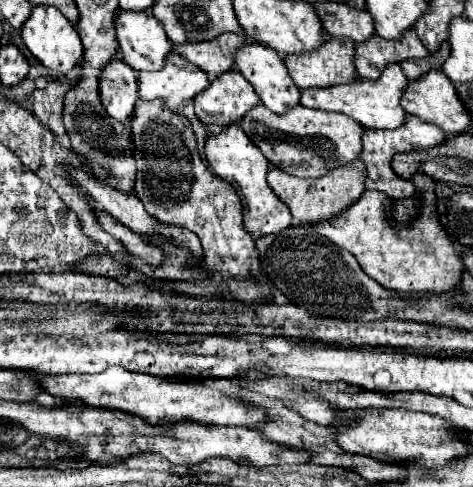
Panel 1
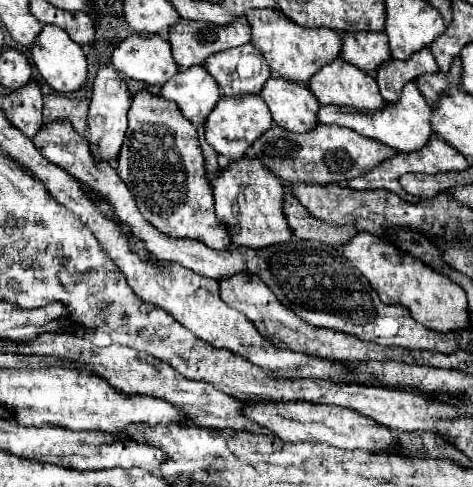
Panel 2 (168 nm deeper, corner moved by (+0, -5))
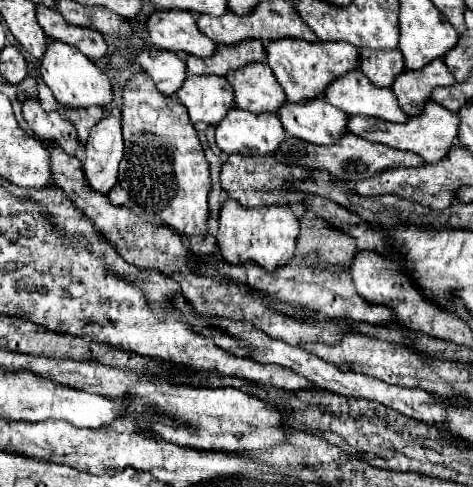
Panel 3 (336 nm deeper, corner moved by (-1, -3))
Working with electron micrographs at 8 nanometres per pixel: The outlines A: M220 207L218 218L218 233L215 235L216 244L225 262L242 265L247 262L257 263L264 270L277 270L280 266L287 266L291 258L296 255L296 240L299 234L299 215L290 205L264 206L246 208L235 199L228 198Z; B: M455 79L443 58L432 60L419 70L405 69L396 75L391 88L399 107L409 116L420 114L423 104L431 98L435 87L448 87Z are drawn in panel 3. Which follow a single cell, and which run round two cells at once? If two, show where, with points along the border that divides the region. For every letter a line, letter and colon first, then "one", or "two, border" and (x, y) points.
A: one
B: one

